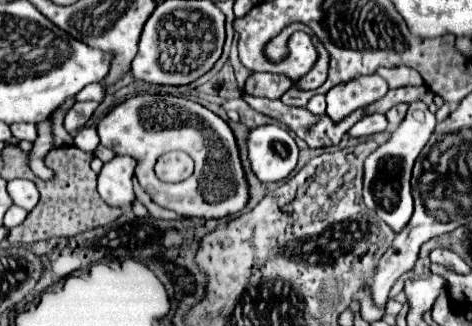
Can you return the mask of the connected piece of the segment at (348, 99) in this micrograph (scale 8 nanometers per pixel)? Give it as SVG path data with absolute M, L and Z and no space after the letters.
M379 74L359 76L349 84L339 84L327 92L327 114L331 120L343 120L357 108L365 108L387 94L389 86Z

